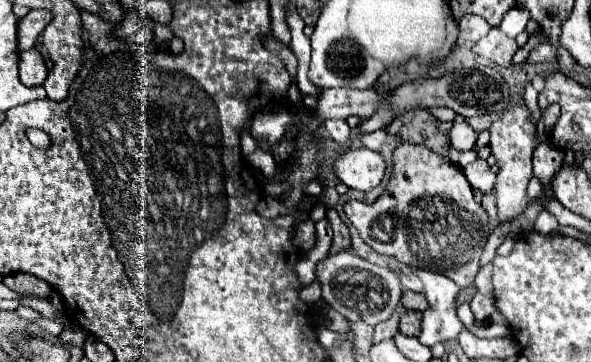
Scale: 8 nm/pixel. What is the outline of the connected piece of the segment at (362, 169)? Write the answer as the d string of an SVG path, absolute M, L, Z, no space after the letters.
M347 149L343 151L335 163L333 171L335 175L351 189L357 191L371 191L379 187L379 183L385 177L385 159L377 151L371 149Z

